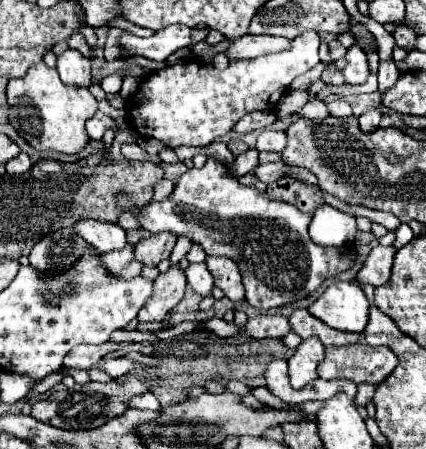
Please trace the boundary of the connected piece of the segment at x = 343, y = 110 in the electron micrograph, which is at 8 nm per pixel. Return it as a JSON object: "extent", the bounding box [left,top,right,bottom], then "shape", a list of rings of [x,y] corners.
{"extent":[327,100,353,118],"shape":[[[335,100],[335,102],[329,102],[329,104],[327,104],[327,108],[329,108],[331,116],[335,116],[335,118],[347,118],[349,114],[353,114],[351,106],[349,106],[347,102],[343,102],[343,100]]]}

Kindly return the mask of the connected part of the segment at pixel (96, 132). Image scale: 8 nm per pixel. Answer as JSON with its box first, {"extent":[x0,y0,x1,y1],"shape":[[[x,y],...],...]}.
{"extent":[87,112,117,140],"shape":[[[97,112],[97,114],[87,122],[87,132],[89,132],[89,138],[91,138],[91,140],[101,140],[107,128],[113,128],[113,130],[115,130],[117,124],[115,124],[115,120],[113,120],[111,116],[107,116],[107,114],[103,114],[103,112]]]}

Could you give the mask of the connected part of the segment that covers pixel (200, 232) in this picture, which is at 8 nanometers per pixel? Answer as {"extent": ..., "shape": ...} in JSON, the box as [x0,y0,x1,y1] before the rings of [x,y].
{"extent":[131,158,355,310],"shape":[[[209,158],[203,168],[187,170],[175,184],[173,194],[163,202],[151,202],[131,212],[139,216],[141,226],[151,234],[171,232],[175,236],[187,236],[207,256],[231,258],[241,270],[247,290],[245,298],[257,310],[303,300],[327,278],[355,264],[353,246],[323,248],[311,240],[307,232],[311,214],[301,212],[289,202],[271,200],[267,192],[259,192],[255,186],[239,184],[229,168],[215,158]]]}

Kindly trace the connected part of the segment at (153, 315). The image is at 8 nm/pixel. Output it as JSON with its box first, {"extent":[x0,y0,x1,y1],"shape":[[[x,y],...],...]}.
{"extent":[139,266,187,322],"shape":[[[171,266],[153,284],[153,294],[139,310],[139,322],[161,322],[183,298],[187,286],[185,272],[179,266]]]}

